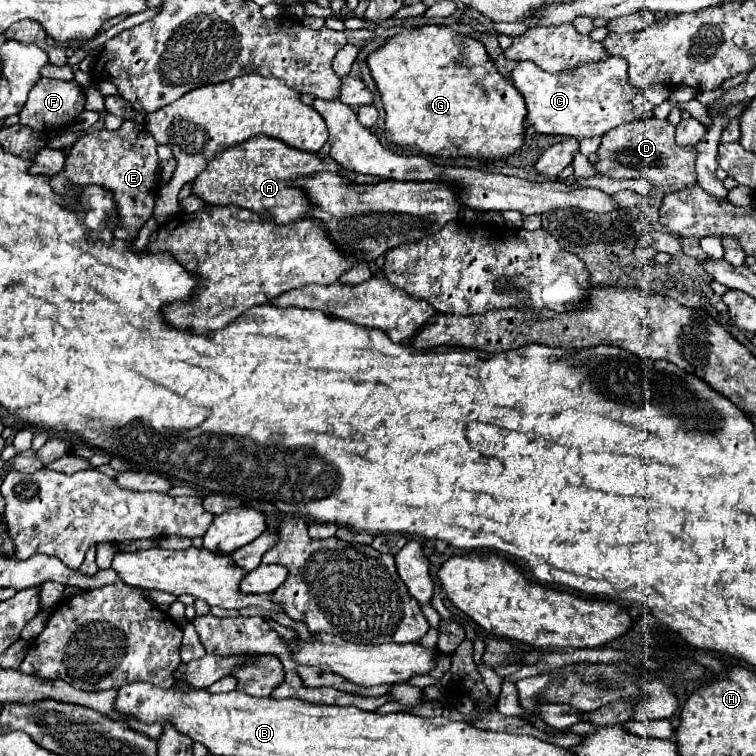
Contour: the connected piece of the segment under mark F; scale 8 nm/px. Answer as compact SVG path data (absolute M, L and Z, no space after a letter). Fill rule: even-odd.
M41 77L37 81L37 85L33 87L33 91L29 93L29 99L27 99L23 111L19 113L19 117L21 117L23 125L31 127L37 133L51 131L51 129L65 129L77 119L77 115L81 115L85 111L85 101L87 101L87 97L75 79L57 81L57 79Z

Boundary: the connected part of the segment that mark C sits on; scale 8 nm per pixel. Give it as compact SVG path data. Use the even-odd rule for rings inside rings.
M609 55L601 61L591 61L559 73L547 73L531 61L519 61L509 79L513 81L513 87L525 97L525 125L531 125L537 133L583 139L605 135L609 129L625 121L653 117L653 105L647 101L647 97L641 91L629 87L627 63L623 57Z

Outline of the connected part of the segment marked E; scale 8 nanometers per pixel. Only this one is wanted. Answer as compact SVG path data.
M127 119L115 131L99 129L99 131L93 131L93 133L81 137L69 151L65 171L61 171L59 175L53 175L51 181L53 181L53 189L61 195L75 195L75 191L69 189L67 183L73 183L73 185L103 185L103 187L111 189L115 193L115 201L117 201L117 209L119 209L119 223L121 223L121 227L117 229L117 237L119 239L133 239L133 237L137 237L137 231L141 229L141 225L153 215L153 203L155 203L155 197L157 197L157 191L159 191L159 187L155 185L157 167L159 167L157 141L153 139L153 135L149 131L145 131L145 125Z

